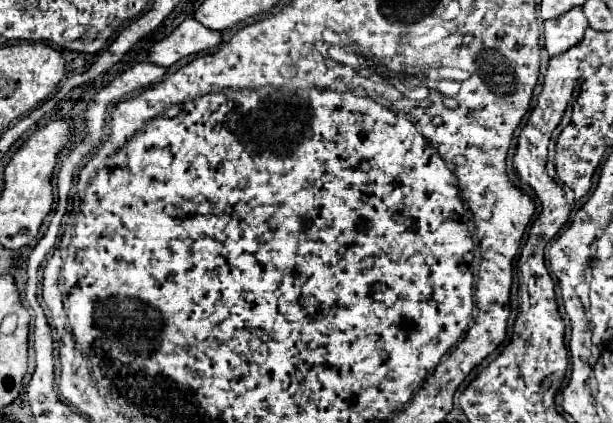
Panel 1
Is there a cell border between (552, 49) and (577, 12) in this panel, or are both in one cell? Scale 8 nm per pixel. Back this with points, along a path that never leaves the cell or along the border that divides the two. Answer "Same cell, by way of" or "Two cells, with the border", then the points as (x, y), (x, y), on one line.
Same cell, by way of (556, 33), (571, 33)

